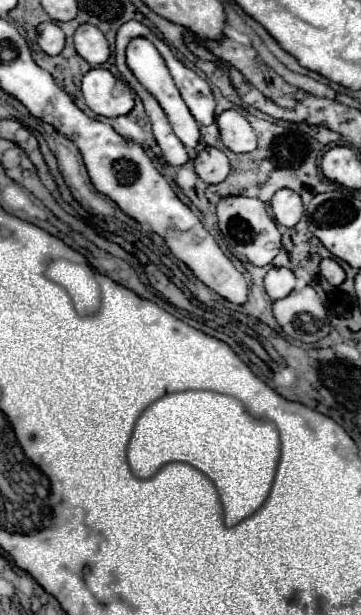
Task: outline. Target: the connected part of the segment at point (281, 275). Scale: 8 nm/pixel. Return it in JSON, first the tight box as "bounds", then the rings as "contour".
{"bounds":[264,268,296,300],"contour":[[[270,268],[264,276],[264,286],[272,300],[280,300],[294,290],[296,276],[288,268]]]}

